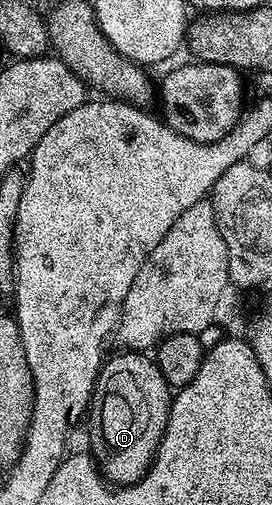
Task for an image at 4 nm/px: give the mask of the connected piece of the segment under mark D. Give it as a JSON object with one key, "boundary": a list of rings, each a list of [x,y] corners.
{"boundary":[[[140,351],[120,352],[124,353],[118,354],[113,361],[112,358],[105,360],[97,376],[96,391],[92,394],[90,416],[87,418],[88,441],[92,444],[91,456],[96,458],[96,464],[109,482],[133,485],[148,474],[149,467],[156,460],[156,452],[166,431],[174,393],[151,356]]]}

